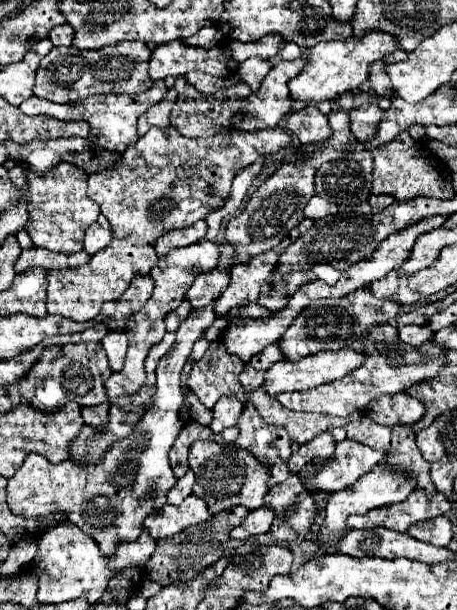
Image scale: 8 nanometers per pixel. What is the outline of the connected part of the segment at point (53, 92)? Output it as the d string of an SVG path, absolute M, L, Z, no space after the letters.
M124 41L100 51L80 51L76 47L52 47L36 71L34 95L40 99L70 103L90 95L138 95L152 85L148 75L150 47L140 41Z

